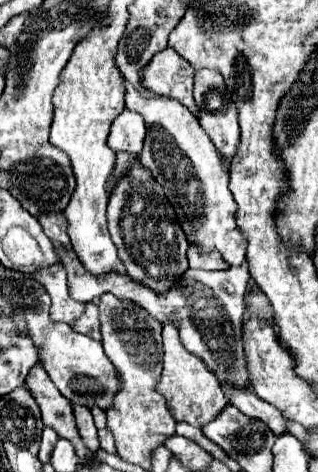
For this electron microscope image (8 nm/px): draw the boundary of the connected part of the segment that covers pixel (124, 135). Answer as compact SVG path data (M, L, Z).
M124 110L120 118L112 122L110 136L108 136L108 146L116 152L132 152L140 154L142 144L146 136L146 122L138 112Z

